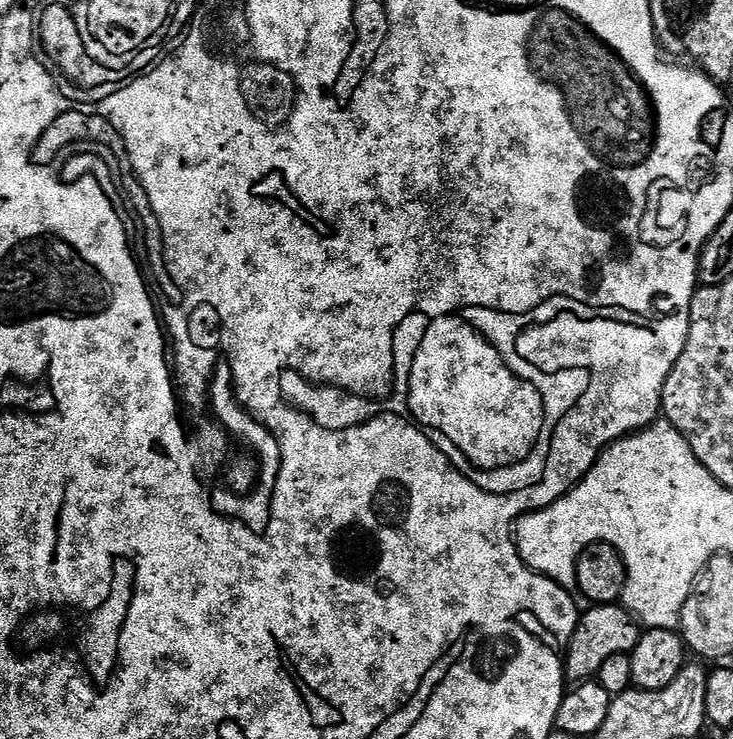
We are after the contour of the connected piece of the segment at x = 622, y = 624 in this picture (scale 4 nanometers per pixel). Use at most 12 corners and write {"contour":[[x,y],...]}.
{"contour":[[619,603],[583,613],[564,657],[572,682],[599,677],[642,635]]}

